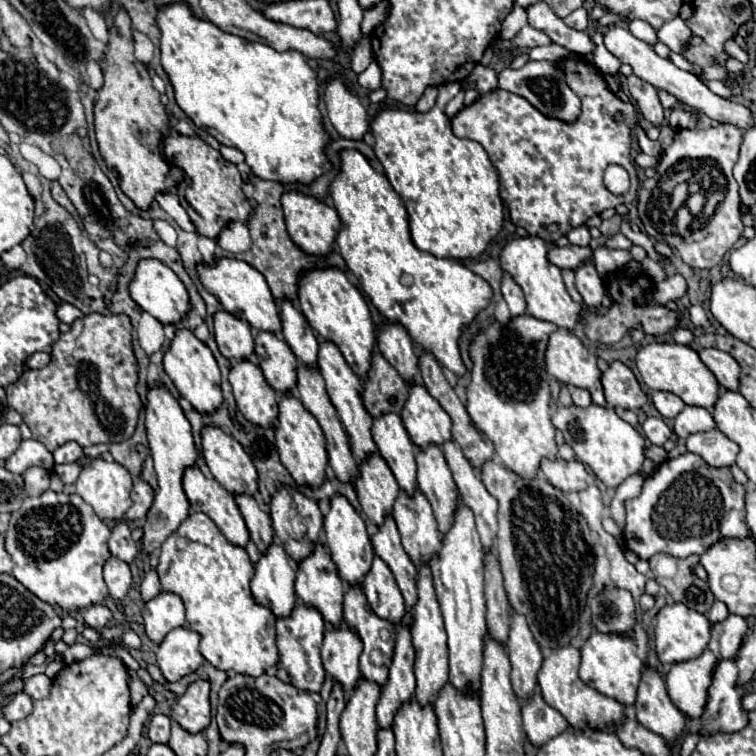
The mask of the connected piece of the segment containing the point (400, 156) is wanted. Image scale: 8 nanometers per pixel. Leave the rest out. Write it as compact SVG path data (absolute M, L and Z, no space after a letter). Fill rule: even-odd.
M460 83L440 85L440 95L436 105L428 113L388 109L382 111L370 125L374 135L374 153L380 159L384 173L394 187L394 191L404 199L408 209L412 241L418 249L428 251L436 257L448 259L476 259L480 257L490 241L502 229L504 203L498 193L498 173L492 167L482 145L470 139L458 139L452 133L450 119L444 113L446 103L460 91Z

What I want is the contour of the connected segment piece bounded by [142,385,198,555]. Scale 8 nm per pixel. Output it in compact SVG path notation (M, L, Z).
M164 385L148 387L146 391L146 435L154 459L154 469L158 475L158 491L154 495L154 503L146 515L144 523L144 537L142 537L142 553L150 555L154 549L158 549L166 537L178 529L178 525L188 517L190 503L186 499L186 493L182 489L182 471L196 463L196 445L192 439L192 427L178 405L178 401L172 397L172 393Z

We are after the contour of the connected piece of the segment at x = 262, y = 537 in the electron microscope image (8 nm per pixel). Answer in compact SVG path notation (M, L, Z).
M240 493L240 495L234 495L234 499L236 499L236 505L238 505L238 509L244 517L244 523L250 531L250 539L256 543L258 551L264 553L264 545L268 545L268 541L272 541L270 515L258 507L258 503L252 495Z

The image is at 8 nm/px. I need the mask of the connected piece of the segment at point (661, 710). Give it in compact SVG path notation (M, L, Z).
M646 667L642 671L636 699L636 717L646 729L662 735L668 743L672 743L684 731L684 715L670 701L666 681L654 667Z

